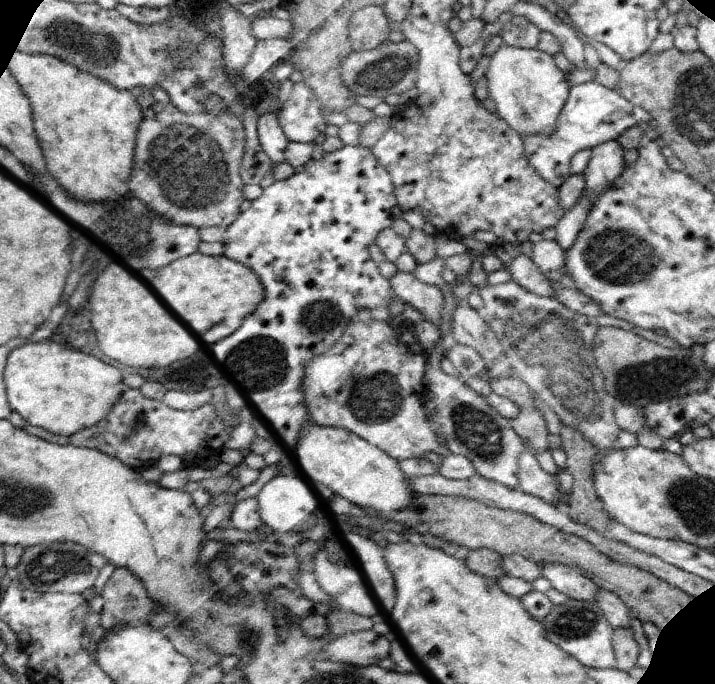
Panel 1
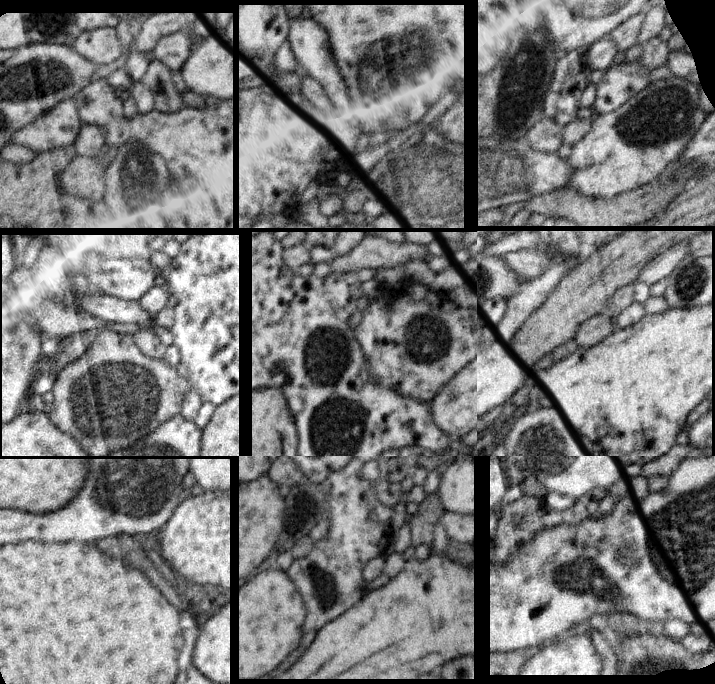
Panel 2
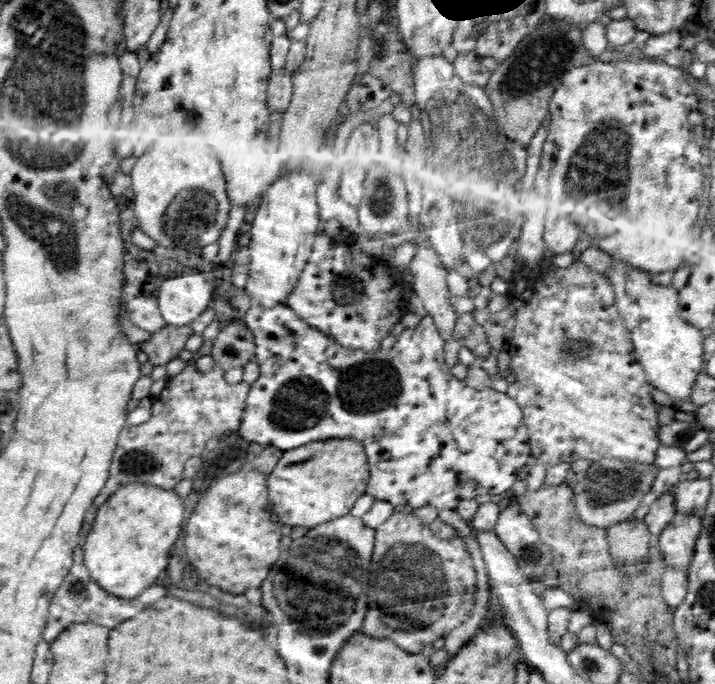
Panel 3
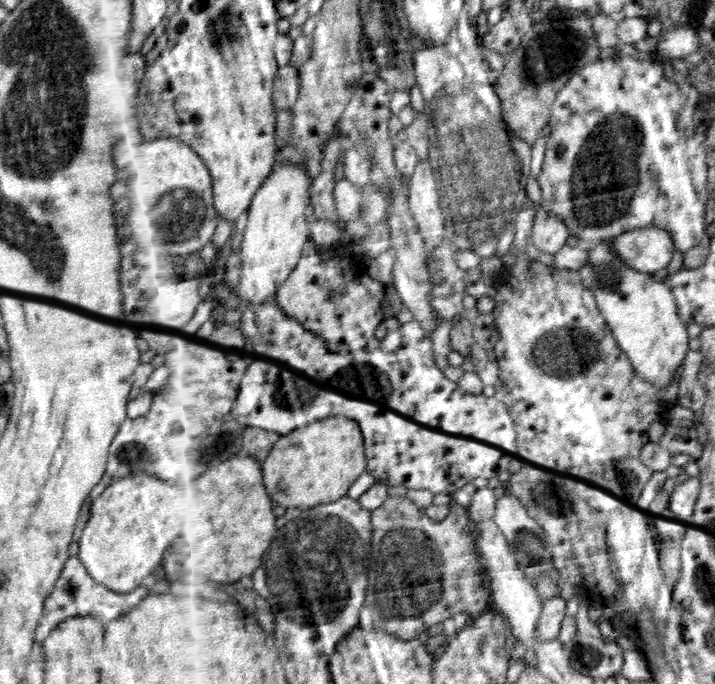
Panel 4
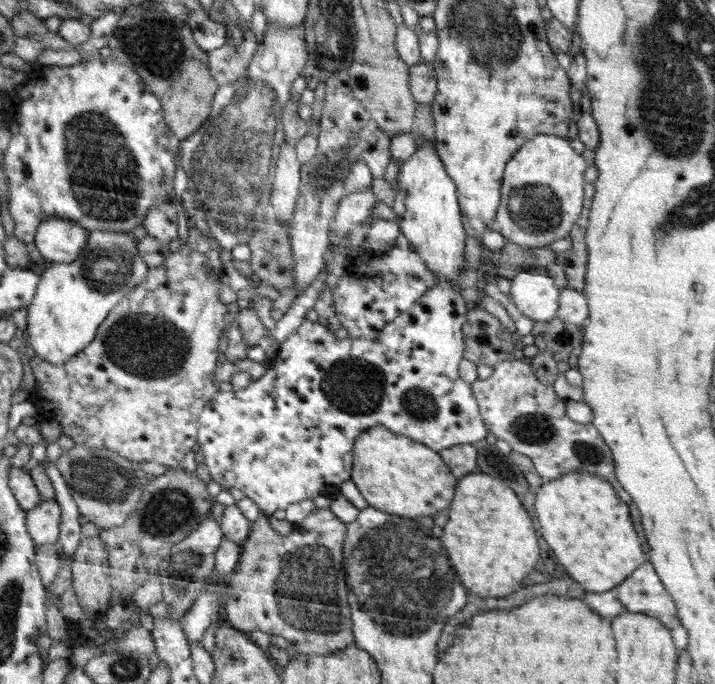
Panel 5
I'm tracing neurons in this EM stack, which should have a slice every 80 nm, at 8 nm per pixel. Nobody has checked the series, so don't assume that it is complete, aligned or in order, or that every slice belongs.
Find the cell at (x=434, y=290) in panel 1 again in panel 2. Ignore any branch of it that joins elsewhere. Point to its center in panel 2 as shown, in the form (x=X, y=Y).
(x=372, y=252)

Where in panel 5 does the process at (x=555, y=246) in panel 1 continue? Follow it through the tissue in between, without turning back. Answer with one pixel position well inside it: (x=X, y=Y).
(x=161, y=222)

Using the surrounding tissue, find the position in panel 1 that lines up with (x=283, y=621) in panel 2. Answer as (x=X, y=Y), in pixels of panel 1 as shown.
(x=83, y=411)

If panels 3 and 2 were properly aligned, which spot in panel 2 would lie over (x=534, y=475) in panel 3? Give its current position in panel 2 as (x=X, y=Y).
(x=170, y=241)

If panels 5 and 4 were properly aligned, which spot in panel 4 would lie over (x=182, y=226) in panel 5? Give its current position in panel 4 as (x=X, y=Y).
(x=528, y=230)

